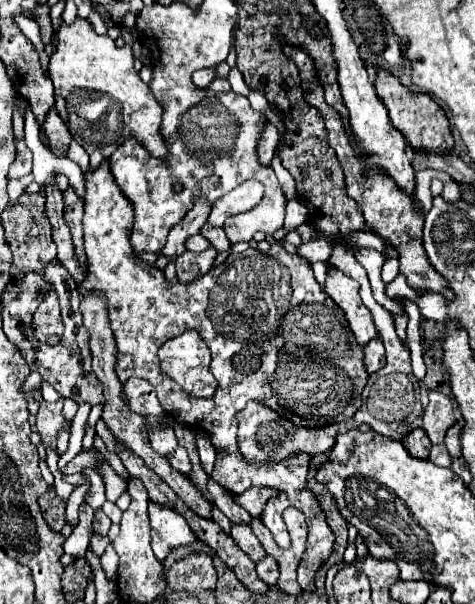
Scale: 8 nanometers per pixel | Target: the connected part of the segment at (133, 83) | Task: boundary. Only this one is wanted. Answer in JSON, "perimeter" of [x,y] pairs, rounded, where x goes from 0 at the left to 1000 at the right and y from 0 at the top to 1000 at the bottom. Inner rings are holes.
{"perimeter":[[[162,30],[158,40],[124,46],[120,79],[103,99],[103,129],[116,139],[116,179],[154,232],[183,248],[196,281],[272,228],[284,228],[322,262],[347,265],[356,255],[356,242],[339,225],[343,179],[293,119],[280,116],[278,73],[291,55],[259,46],[257,61],[263,73],[246,79],[229,60],[204,60],[183,33]],[[208,152],[246,169],[208,169]]]}

